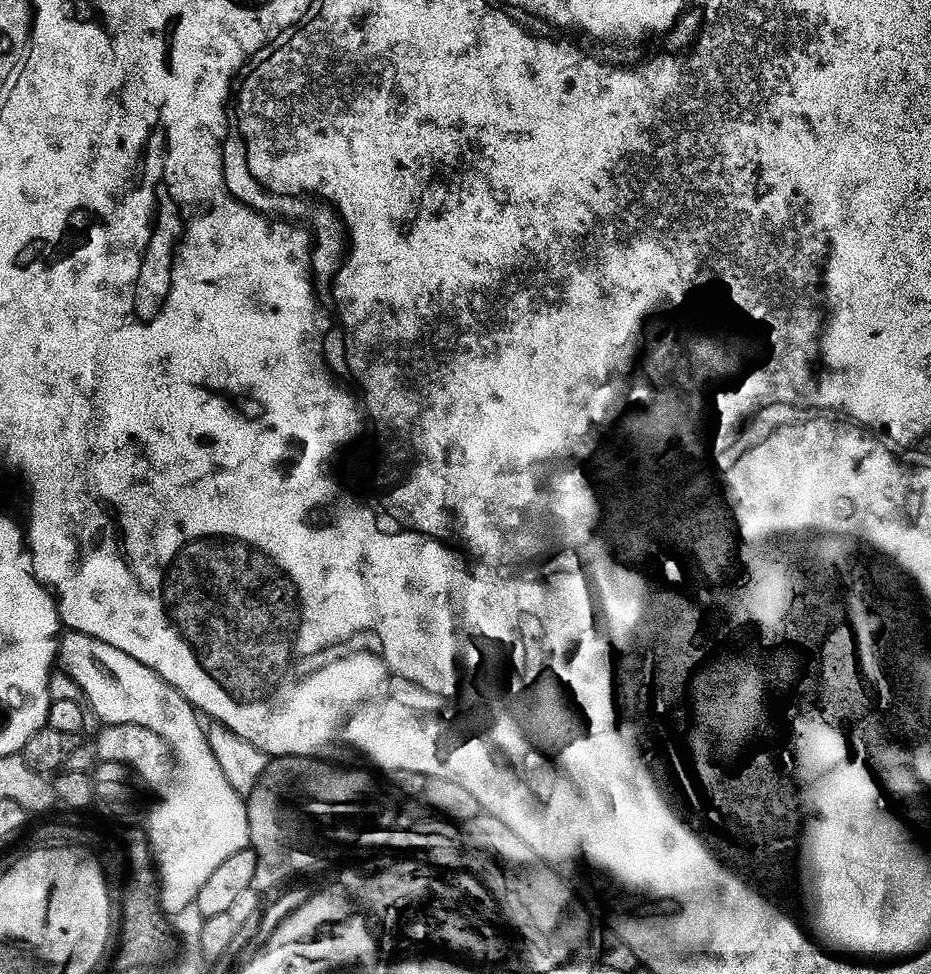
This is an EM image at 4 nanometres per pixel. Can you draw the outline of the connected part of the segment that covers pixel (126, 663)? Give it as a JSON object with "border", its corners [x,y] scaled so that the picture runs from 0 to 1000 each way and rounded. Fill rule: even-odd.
{"border":[[[77,649],[70,655],[69,666],[64,669],[64,682],[73,689],[70,690],[72,697],[86,706],[98,734],[100,731],[107,738],[108,744],[147,743],[157,745],[157,749],[165,749],[165,754],[170,754],[170,758],[174,758],[178,762],[191,794],[175,810],[175,812],[177,811],[176,821],[170,822],[164,828],[163,835],[159,838],[159,846],[157,845],[157,853],[170,900],[173,933],[180,938],[199,933],[201,929],[209,925],[217,906],[221,906],[221,901],[226,901],[228,894],[241,882],[247,881],[247,877],[251,877],[251,873],[267,870],[266,828],[263,818],[253,813],[251,807],[247,807],[247,803],[243,803],[243,795],[238,791],[238,786],[234,786],[234,778],[230,778],[230,770],[226,770],[220,744],[218,742],[215,744],[216,736],[207,727],[206,722],[200,717],[195,717],[195,713],[191,708],[187,708],[187,704],[178,701],[164,686],[153,684],[153,680],[148,680],[144,676],[140,676],[140,671],[127,667],[127,663],[118,663],[114,659],[103,657],[87,649]]]}

